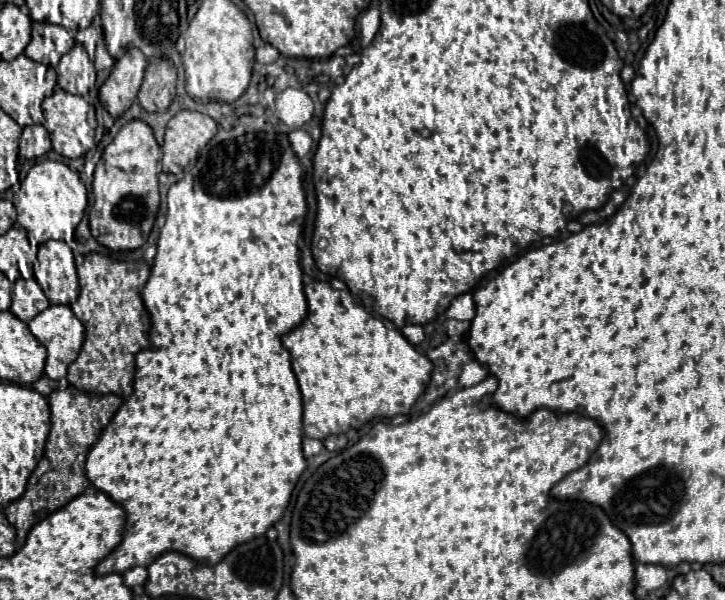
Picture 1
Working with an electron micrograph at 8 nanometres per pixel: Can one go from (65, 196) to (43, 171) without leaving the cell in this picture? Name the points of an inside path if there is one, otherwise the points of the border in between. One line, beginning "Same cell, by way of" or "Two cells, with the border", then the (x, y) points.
Same cell, by way of (55, 176)

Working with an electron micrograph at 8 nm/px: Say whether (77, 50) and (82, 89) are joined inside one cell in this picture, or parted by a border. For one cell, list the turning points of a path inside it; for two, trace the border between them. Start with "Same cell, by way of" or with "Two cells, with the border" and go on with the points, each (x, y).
Same cell, by way of (87, 69)

